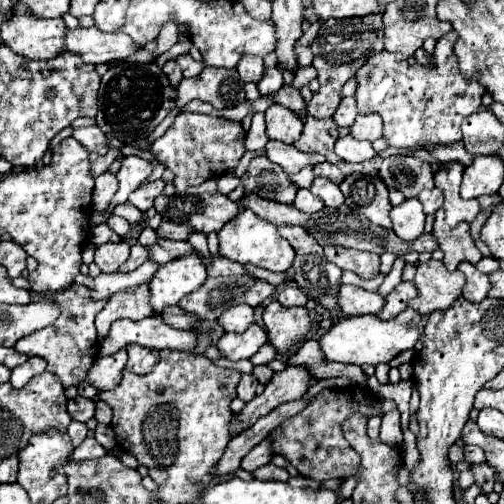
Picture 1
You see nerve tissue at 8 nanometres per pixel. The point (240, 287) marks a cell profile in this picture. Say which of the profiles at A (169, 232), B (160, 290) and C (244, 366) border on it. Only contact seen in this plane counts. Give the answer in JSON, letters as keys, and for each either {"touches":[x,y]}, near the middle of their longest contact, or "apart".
{"A":"apart","B":{"touches":[192,292]},"C":"apart"}

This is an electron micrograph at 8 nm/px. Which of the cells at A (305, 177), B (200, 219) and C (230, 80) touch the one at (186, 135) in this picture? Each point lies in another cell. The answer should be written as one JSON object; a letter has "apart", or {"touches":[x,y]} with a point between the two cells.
{"A":"apart","B":{"touches":[197,186]},"C":{"touches":[165,130]}}

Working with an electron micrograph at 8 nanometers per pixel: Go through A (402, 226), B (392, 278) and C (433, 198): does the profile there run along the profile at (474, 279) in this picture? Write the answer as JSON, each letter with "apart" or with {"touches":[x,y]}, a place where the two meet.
{"A":"apart","B":"apart","C":"apart"}

